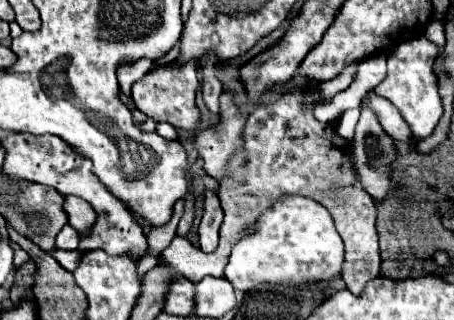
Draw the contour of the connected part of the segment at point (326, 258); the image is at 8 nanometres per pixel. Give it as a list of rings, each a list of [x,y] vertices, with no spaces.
[[[281,196],[271,208],[267,208],[255,222],[253,234],[241,238],[229,256],[229,264],[225,268],[225,278],[239,290],[251,292],[257,290],[259,284],[303,284],[329,280],[341,272],[343,264],[343,240],[335,232],[333,218],[323,204],[305,196]]]

